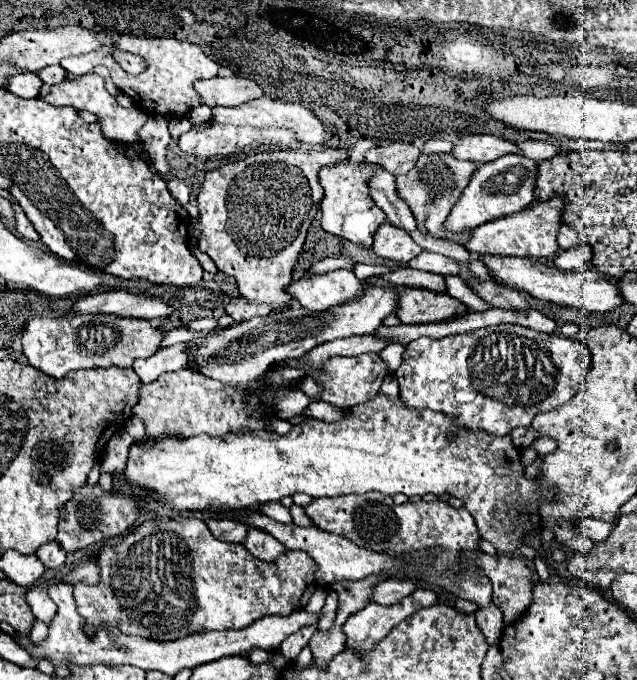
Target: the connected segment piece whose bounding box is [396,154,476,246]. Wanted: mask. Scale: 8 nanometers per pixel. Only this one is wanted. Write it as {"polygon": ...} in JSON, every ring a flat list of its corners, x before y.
{"polygon":[[420,154,416,166,408,172,396,178,396,186,400,196,408,202,414,218,418,224,426,224,430,234,436,238,446,238,446,240,454,240,458,244,466,244,466,240,470,240,472,230,470,232,458,232,458,236,454,236,454,232,446,232,444,222,446,216,452,210,452,204,458,200,462,188,468,184,470,172,476,170,476,164,470,160,458,160,452,154,434,154,434,156,424,156]]}

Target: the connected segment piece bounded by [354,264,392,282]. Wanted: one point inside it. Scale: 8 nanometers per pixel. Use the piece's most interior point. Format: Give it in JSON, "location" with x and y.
{"location":[362,271]}

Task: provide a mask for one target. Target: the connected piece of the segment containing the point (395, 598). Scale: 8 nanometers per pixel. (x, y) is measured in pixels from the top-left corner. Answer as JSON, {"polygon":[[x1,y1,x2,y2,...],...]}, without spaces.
{"polygon":[[382,580,372,588,370,602,382,604,382,606,392,606,400,602,404,596,408,596,416,588,416,582,412,580]]}

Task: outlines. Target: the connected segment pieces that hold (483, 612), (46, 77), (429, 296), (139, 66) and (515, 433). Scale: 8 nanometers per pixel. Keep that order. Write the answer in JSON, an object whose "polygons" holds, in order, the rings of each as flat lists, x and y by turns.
{"polygons":[[[490,604,488,608,480,608,476,610,476,624,482,630,486,642,490,646,498,646,500,644,500,636,504,630,504,620,502,620,502,612]],[[50,66,50,68,42,68,36,72,36,76,44,82,44,84,56,84,58,80,62,80,66,76,66,72,60,66]],[[408,286,398,288,396,316,404,324,442,322,452,316,460,316,466,310,468,308,450,294,442,294,426,288,408,288]],[[114,52,114,60,118,60,118,64,130,74,144,72,146,68,146,60,142,60,140,56,134,56,132,52]],[[518,427,510,432,510,438,518,450,524,450,532,446,532,442,538,438,538,432,534,428]]]}

